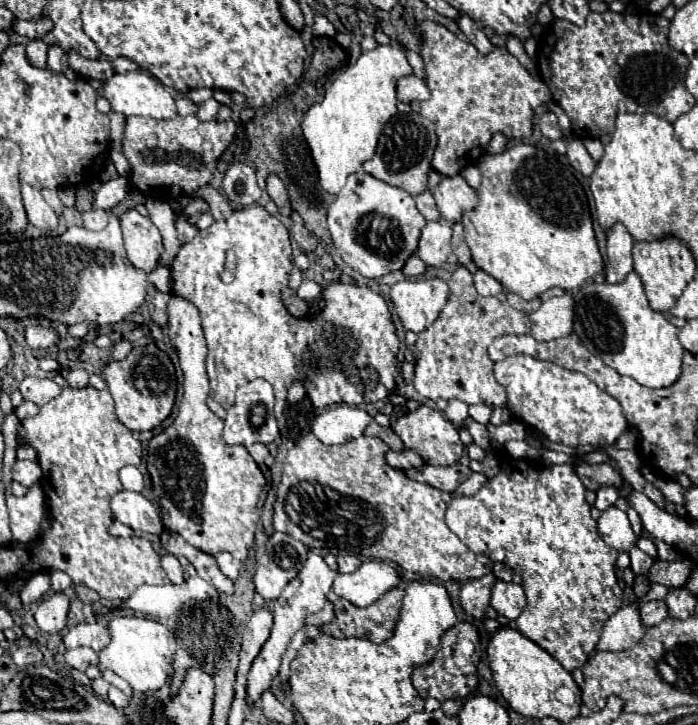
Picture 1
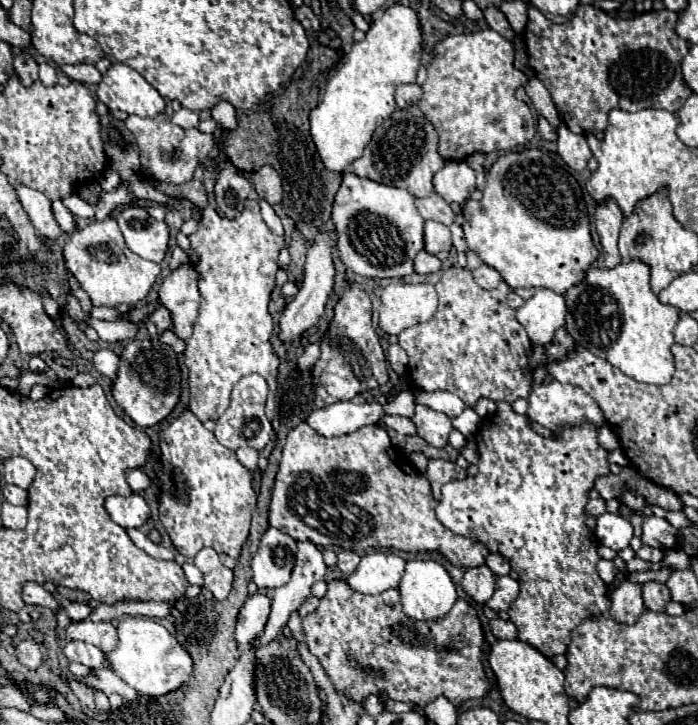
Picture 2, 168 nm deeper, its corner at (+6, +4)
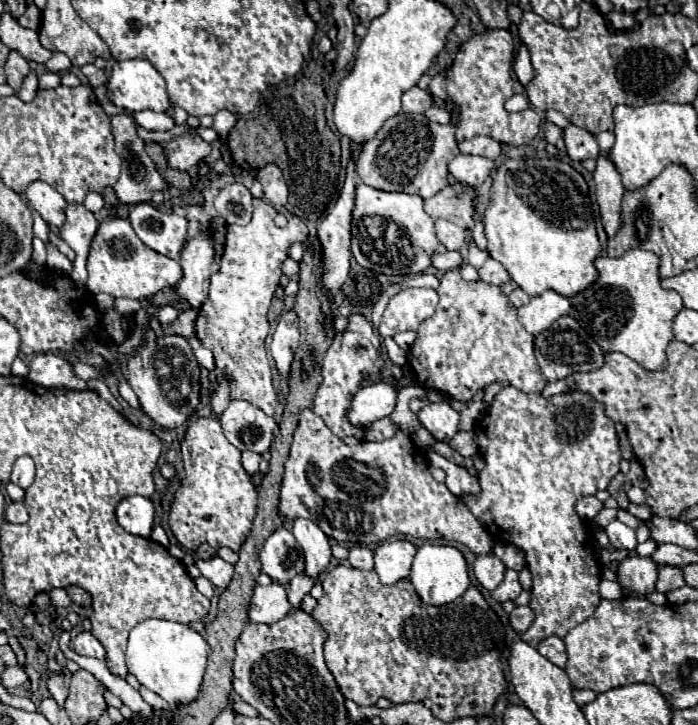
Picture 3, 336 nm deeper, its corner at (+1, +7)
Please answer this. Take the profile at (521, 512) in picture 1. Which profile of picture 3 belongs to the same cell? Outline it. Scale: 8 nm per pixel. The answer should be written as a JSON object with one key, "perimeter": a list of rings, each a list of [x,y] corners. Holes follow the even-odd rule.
{"perimeter":[[[505,387],[501,389],[493,403],[489,405],[489,413],[481,419],[481,423],[475,427],[475,435],[477,435],[477,445],[479,445],[479,453],[485,459],[485,469],[479,473],[479,485],[481,485],[481,495],[465,495],[461,497],[461,501],[471,509],[471,513],[477,517],[477,521],[487,529],[490,535],[494,536],[495,541],[506,541],[517,545],[519,549],[525,551],[525,559],[527,559],[527,567],[533,575],[533,587],[531,587],[531,603],[529,607],[535,611],[535,621],[533,625],[521,635],[521,639],[525,643],[529,643],[531,647],[537,647],[541,639],[549,637],[549,635],[557,635],[557,637],[565,637],[569,633],[569,629],[573,629],[575,625],[583,623],[585,619],[589,619],[595,611],[595,607],[601,601],[599,595],[599,581],[601,581],[601,561],[595,549],[595,539],[591,535],[591,531],[585,527],[583,519],[575,513],[575,501],[581,499],[583,495],[595,495],[598,491],[603,491],[609,484],[609,479],[613,479],[619,473],[619,461],[621,461],[621,451],[619,451],[619,435],[615,431],[615,423],[607,417],[603,403],[591,399],[591,395],[573,389],[567,393],[559,393],[553,397],[543,397],[541,393],[523,393],[515,387]]]}

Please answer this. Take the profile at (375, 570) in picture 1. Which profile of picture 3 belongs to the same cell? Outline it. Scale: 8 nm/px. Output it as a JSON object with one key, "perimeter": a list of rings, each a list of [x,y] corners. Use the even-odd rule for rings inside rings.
{"perimeter":[[[395,539],[395,541],[385,541],[377,545],[375,571],[381,583],[391,585],[391,583],[397,583],[399,579],[409,577],[415,553],[417,553],[417,545],[413,545],[407,539]]]}

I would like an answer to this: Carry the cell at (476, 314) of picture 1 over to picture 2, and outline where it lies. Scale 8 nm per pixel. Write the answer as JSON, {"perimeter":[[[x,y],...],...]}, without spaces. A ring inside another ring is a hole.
{"perimeter":[[[450,266],[448,270],[442,272],[440,282],[436,284],[436,292],[440,298],[438,310],[432,320],[406,328],[398,338],[398,344],[406,350],[410,356],[410,376],[414,384],[426,392],[436,392],[436,390],[446,390],[464,400],[466,406],[474,406],[478,398],[490,398],[494,402],[504,400],[504,402],[514,402],[516,398],[528,398],[530,394],[530,380],[524,376],[524,368],[528,366],[528,358],[524,352],[530,350],[532,342],[522,328],[522,324],[516,320],[516,310],[512,310],[506,304],[506,296],[510,288],[506,282],[500,282],[498,288],[494,290],[484,290],[480,288],[472,272],[468,268],[460,266]]]}

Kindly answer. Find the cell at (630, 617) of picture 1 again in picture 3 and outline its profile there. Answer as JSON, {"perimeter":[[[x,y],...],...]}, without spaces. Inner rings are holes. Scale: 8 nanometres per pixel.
{"perimeter":[[[633,551],[631,557],[619,563],[617,575],[619,575],[621,585],[631,589],[633,595],[645,597],[647,593],[655,591],[657,571],[659,571],[659,565],[651,557],[641,557]]]}

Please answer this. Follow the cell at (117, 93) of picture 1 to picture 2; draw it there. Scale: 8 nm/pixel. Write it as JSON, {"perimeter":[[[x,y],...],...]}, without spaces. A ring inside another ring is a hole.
{"perimeter":[[[114,62],[102,76],[96,96],[110,110],[122,110],[136,116],[156,116],[164,112],[164,98],[136,70]]]}

